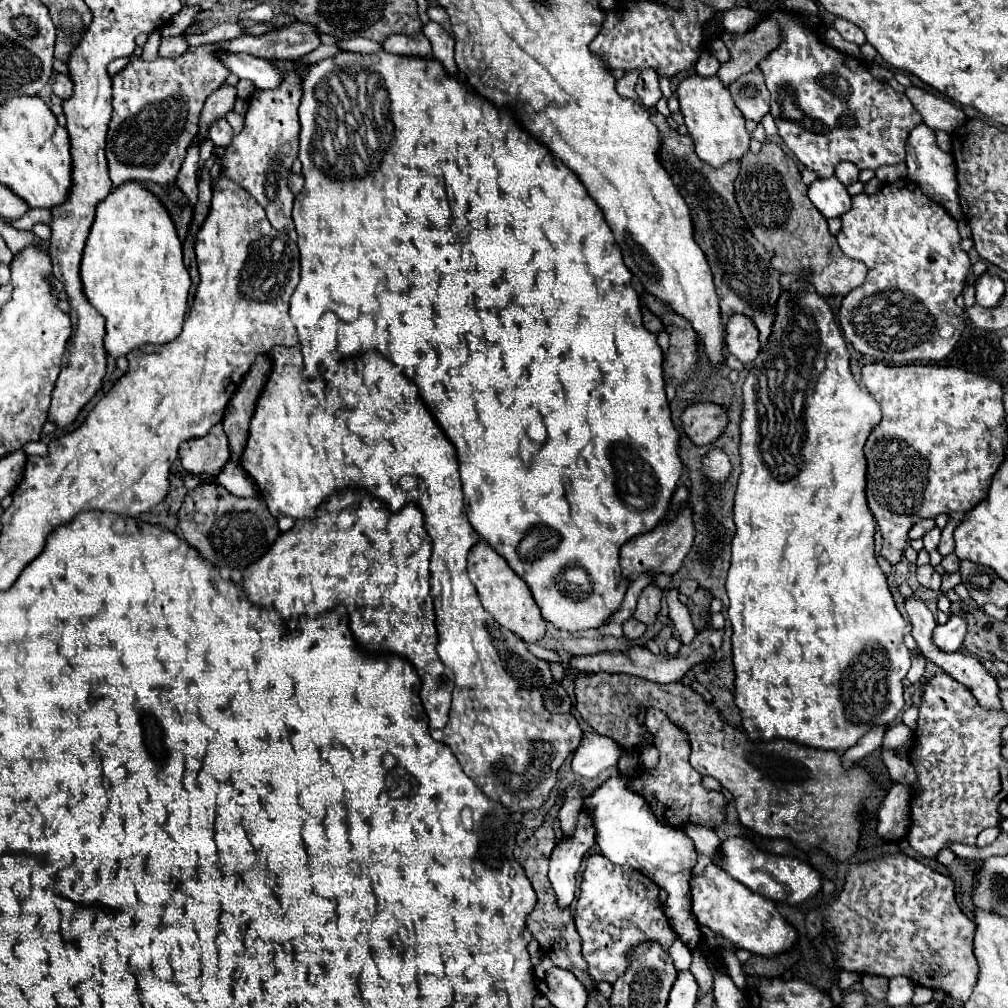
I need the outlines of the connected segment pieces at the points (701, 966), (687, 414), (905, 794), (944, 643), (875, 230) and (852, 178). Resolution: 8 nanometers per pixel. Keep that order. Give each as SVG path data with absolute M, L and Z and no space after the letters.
M696 949L692 951L692 975L698 983L698 989L700 989L700 995L706 995L712 991L712 971L708 969L708 961L704 957L704 953L696 953Z
M694 403L682 413L682 427L694 445L712 445L724 431L726 411L716 403Z
M892 785L878 807L878 833L886 839L906 837L910 827L910 787Z
M950 615L950 619L944 625L936 625L934 629L934 645L942 651L958 651L962 647L966 633L966 623L958 615Z
M900 179L884 185L874 195L860 193L852 197L852 209L842 217L842 229L836 239L844 255L860 259L868 267L866 281L852 289L840 305L838 317L846 341L852 343L858 353L888 365L944 359L954 349L964 329L964 311L954 299L962 293L970 269L970 259L960 249L962 237L956 221L946 209L928 199L910 179Z
M840 163L838 167L836 167L836 179L842 183L842 185L852 185L852 183L856 183L858 181L858 169L852 165L852 163Z

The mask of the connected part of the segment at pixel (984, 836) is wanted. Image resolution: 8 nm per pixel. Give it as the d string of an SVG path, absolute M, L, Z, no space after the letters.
M984 829L984 831L978 835L978 839L976 839L976 847L986 847L986 845L990 845L998 835L1000 835L1000 829Z

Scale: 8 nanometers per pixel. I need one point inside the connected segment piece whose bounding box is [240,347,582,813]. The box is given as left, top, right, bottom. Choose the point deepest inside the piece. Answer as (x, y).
(362, 424)

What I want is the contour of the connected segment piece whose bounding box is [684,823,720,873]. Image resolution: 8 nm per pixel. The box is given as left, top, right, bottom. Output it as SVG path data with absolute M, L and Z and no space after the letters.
M688 823L684 827L685 833L693 840L695 848L698 849L698 865L696 873L702 873L702 869L712 862L712 859L720 853L720 837L714 829Z

